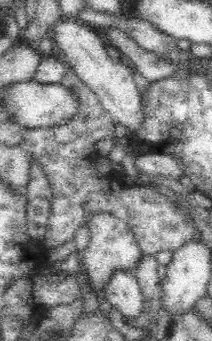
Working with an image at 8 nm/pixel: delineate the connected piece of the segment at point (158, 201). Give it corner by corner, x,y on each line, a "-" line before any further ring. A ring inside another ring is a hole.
66,66
68,69
66,69
60,85
64,86
64,89
68,93
75,96
77,103
76,111
64,123
48,126
47,128
25,130
23,133
23,143
19,146
30,160
40,166
40,169
45,173
52,191
48,231
46,231
46,239
43,245
47,250
51,250
64,245
64,243
68,243
70,239
74,239
74,235
76,235
76,231
80,227
86,227
90,223
90,220
96,213
112,214
116,219
122,220
136,236
137,242
140,244
140,250
144,254
155,254
158,251
174,252
176,249
180,249
180,247
184,247
184,245
193,241
196,227
192,221
181,216
175,210
173,203
166,196
156,190
150,189
148,185
143,186
142,184
136,183
132,183
132,185
126,184
124,178
122,178
125,177
125,174
121,173
121,170
117,170
114,173
102,173
104,176
98,175
96,163
98,163
98,159
101,156
98,155
98,151
94,147
96,147
96,143
101,139
115,140
115,121
112,115
103,108
98,96
92,92
92,89
88,88
88,85
84,84
84,81
80,80
76,71
71,69
70,66

